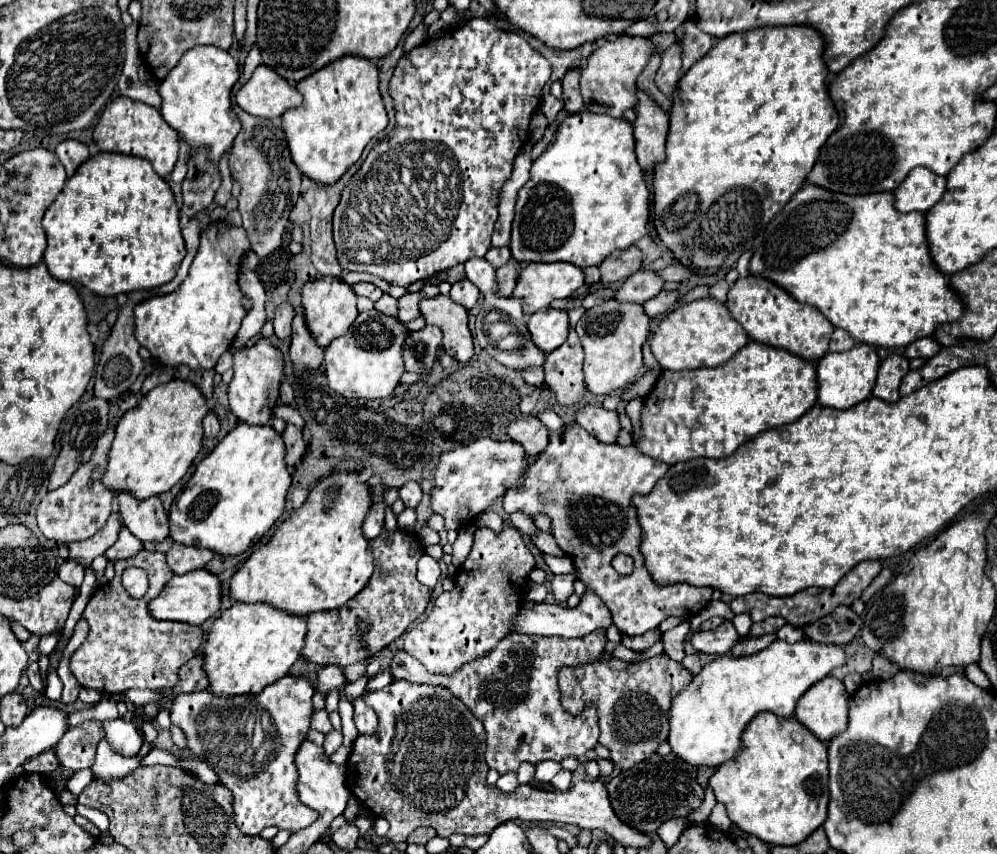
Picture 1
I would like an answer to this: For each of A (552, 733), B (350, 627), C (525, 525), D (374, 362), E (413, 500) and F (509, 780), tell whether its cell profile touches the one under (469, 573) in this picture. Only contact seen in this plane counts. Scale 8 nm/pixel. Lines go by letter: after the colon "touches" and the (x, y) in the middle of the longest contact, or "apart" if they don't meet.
A: touches (455, 670)
B: touches (416, 622)
C: touches (517, 529)
D: apart
E: apart
F: apart

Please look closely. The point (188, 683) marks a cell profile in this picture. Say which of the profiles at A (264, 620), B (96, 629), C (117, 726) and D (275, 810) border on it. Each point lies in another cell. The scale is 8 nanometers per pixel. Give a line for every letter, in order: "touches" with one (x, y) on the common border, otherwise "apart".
A: touches (203, 669)
B: touches (178, 673)
C: apart
D: touches (185, 693)

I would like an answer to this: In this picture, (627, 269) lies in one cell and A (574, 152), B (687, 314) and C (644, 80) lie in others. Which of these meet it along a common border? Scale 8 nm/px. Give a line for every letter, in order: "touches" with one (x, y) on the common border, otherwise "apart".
A: touches (614, 251)
B: apart
C: apart

